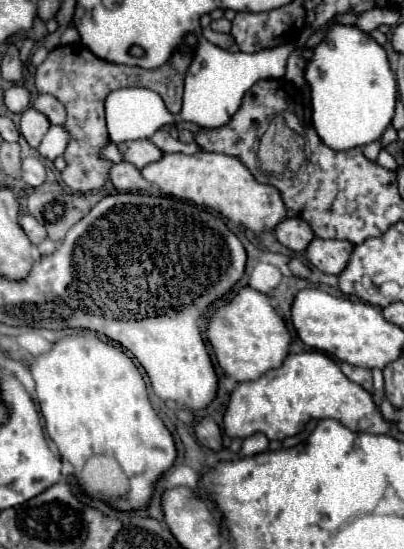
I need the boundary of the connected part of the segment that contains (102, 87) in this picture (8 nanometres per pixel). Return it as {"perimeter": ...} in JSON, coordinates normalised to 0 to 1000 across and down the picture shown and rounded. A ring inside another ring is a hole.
{"perimeter":[[[465,58],[450,73],[450,87],[441,87],[426,98],[426,106],[386,128],[351,128],[342,120],[302,120],[302,117],[248,109],[208,80],[144,84],[114,102],[114,109],[89,124],[84,142],[89,142],[89,160],[99,171],[114,168],[114,171],[139,175],[149,186],[158,186],[168,200],[168,222],[158,226],[158,233],[178,244],[178,255],[168,262],[168,273],[158,277],[158,288],[168,295],[163,310],[153,313],[158,335],[168,335],[188,350],[223,350],[223,346],[252,342],[267,324],[267,310],[277,295],[243,288],[248,270],[267,255],[262,222],[257,222],[257,179],[267,175],[267,168],[312,160],[312,157],[356,157],[391,168],[426,208],[446,204],[455,138],[460,138],[465,120],[475,117],[485,84],[490,84],[485,62]]]}

